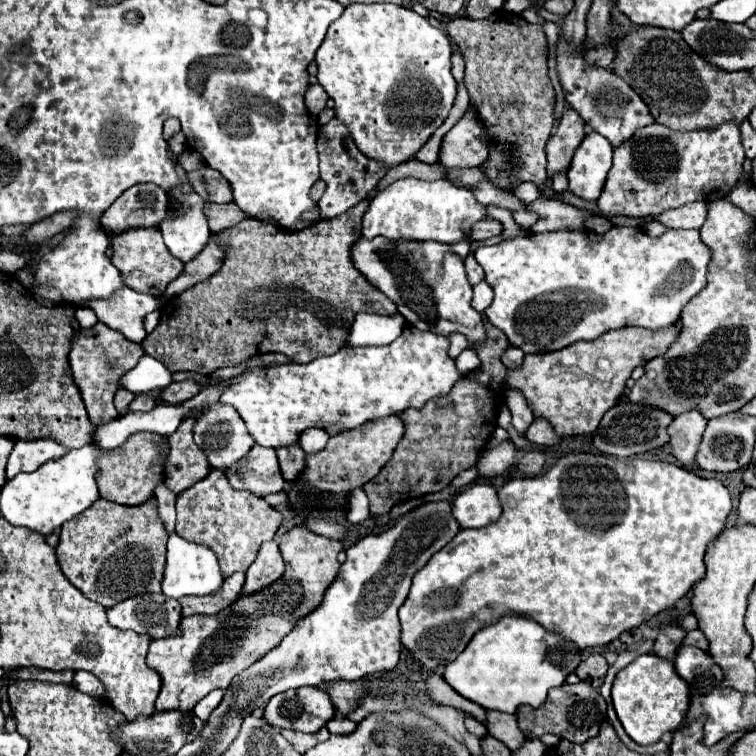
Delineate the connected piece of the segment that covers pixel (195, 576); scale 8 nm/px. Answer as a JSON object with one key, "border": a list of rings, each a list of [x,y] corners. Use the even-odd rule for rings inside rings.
{"border":[[[176,533],[168,539],[168,551],[166,551],[166,569],[162,577],[162,593],[174,599],[180,599],[184,595],[210,595],[216,591],[216,587],[222,585],[220,567],[216,561],[216,555],[202,545],[190,543],[186,539],[180,539]]]}

